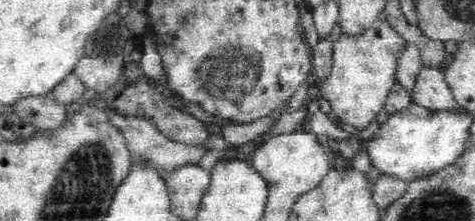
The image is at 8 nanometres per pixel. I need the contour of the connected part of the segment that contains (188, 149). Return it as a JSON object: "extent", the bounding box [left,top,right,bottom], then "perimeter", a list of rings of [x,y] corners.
{"extent":[105,108,209,172],"perimeter":[[[112,108],[105,109],[105,113],[109,116],[109,121],[111,121],[114,126],[117,126],[122,130],[129,151],[132,154],[133,162],[150,160],[150,162],[154,164],[155,169],[163,169],[168,172],[173,172],[182,165],[198,164],[201,158],[209,152],[209,146],[207,146],[207,144],[183,145],[165,139],[165,136],[162,136],[161,133],[157,131],[155,125],[145,118],[137,118],[136,116],[121,116],[114,112]]]}

